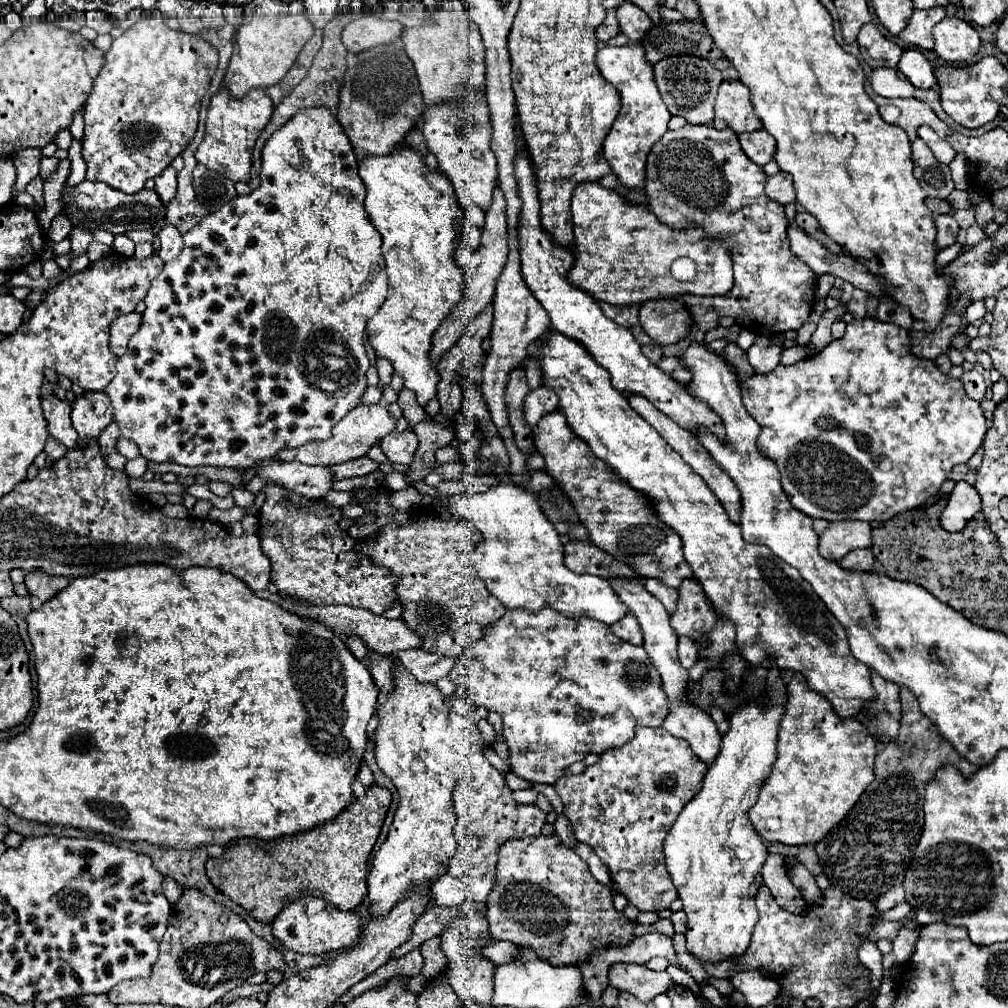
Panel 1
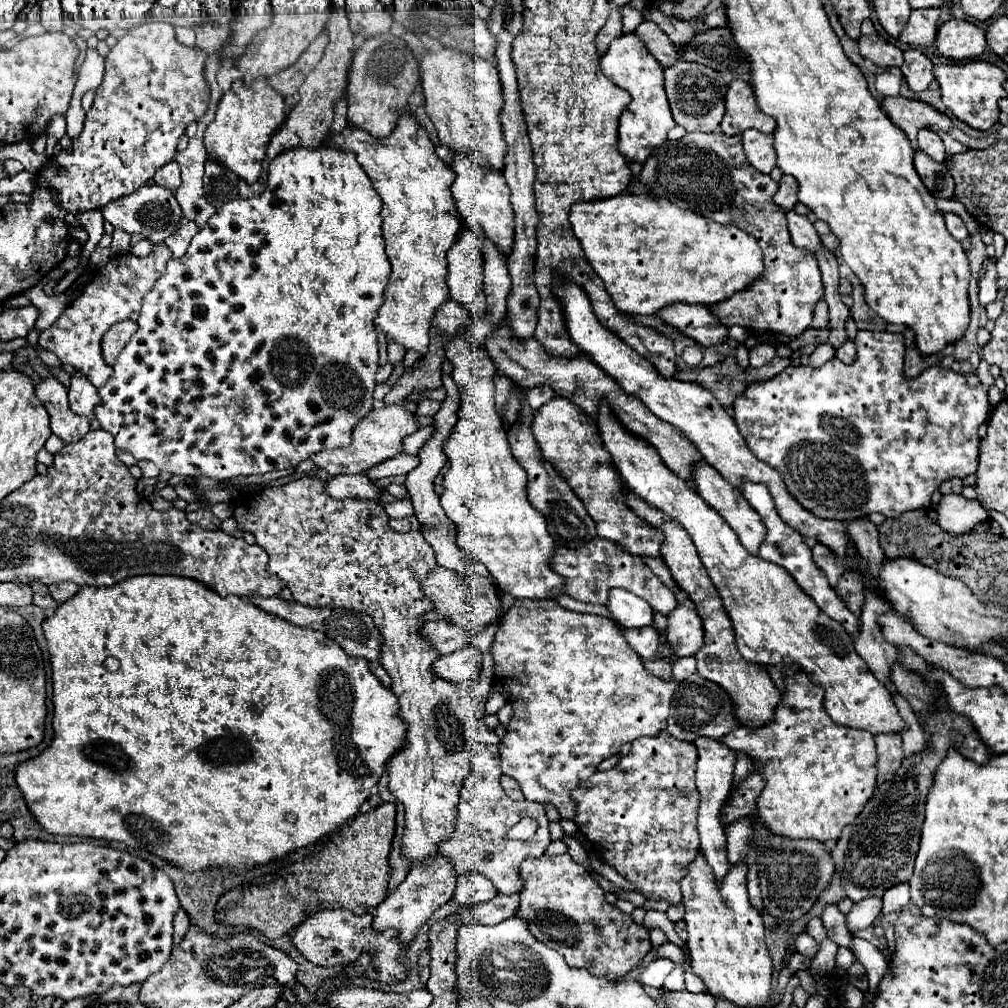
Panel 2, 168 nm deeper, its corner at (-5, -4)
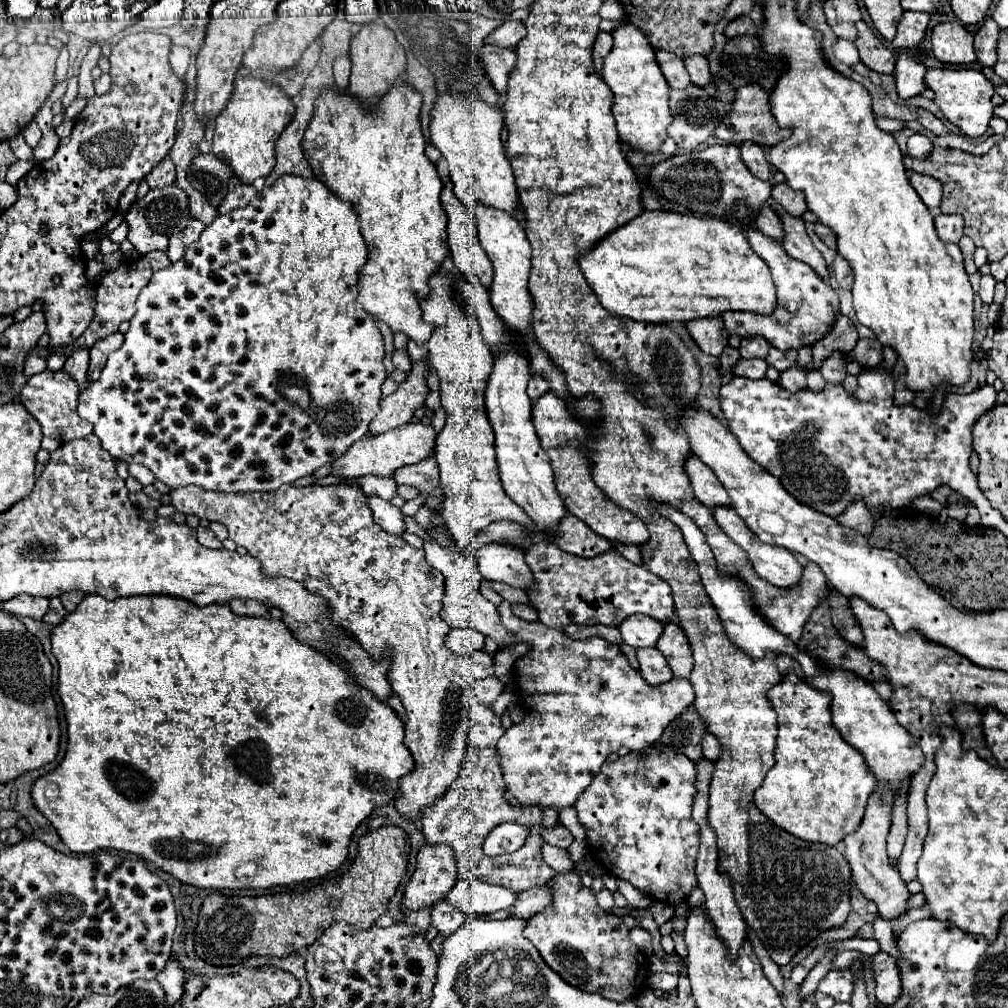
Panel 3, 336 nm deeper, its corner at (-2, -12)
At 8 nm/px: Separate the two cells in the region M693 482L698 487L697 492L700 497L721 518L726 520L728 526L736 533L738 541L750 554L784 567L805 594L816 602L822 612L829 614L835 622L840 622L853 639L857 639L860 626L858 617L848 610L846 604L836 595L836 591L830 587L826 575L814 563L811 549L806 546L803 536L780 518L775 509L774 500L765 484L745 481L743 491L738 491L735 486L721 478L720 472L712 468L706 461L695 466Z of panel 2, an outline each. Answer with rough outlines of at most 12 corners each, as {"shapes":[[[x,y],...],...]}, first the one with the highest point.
{"shapes":[[[703,461],[694,468],[700,497],[755,556],[767,534],[743,491]],[[767,486],[743,496],[767,529],[759,557],[784,567],[853,639],[858,617],[830,587],[803,536],[780,518]]]}

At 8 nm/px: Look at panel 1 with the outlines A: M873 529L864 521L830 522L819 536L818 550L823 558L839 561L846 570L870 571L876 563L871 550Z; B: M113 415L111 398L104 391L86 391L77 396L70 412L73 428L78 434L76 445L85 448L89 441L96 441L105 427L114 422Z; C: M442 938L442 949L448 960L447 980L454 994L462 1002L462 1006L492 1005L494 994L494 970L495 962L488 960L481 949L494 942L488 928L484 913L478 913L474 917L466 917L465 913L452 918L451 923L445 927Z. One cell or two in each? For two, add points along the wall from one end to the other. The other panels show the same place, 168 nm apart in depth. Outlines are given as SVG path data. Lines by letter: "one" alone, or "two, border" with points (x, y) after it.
A: two, border (870, 547), (851, 549), (837, 560)
B: one
C: one

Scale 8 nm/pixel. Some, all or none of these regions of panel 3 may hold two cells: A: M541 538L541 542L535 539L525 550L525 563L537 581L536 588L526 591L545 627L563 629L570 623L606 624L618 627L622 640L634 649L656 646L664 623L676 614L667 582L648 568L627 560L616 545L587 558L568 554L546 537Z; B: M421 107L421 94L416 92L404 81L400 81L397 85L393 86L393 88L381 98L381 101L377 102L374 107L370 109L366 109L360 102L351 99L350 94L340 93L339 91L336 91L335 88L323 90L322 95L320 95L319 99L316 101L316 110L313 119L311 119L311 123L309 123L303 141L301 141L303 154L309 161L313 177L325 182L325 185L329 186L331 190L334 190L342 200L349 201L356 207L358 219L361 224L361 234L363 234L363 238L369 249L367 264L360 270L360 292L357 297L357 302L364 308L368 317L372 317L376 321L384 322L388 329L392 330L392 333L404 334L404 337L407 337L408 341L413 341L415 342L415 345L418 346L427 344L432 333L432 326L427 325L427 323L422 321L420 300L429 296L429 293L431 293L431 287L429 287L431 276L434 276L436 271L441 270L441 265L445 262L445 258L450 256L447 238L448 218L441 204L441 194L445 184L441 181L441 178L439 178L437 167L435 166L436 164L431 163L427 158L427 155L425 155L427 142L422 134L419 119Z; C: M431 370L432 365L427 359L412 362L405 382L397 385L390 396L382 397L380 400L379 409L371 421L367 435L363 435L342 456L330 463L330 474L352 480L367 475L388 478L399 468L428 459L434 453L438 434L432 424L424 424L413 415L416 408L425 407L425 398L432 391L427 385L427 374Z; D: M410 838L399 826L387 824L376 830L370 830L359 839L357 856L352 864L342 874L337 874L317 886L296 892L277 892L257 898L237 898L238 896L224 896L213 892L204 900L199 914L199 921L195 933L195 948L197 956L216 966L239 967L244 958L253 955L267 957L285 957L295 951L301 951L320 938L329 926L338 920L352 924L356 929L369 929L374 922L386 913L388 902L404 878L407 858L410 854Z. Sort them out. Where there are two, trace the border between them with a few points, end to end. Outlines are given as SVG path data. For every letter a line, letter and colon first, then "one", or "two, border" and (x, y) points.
A: two, border (663, 623), (644, 613), (638, 612), (627, 615), (618, 626)
B: one
C: two, border (415, 419), (382, 432), (373, 433), (369, 431)
D: one

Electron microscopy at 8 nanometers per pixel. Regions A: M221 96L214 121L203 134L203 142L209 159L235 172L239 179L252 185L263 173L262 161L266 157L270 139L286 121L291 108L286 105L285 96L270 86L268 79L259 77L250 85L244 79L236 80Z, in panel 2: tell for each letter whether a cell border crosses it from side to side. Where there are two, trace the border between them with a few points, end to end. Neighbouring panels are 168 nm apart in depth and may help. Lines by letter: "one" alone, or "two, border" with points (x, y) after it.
A: one

